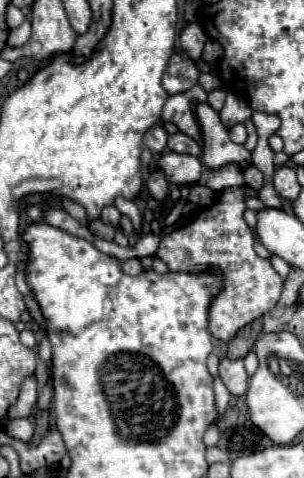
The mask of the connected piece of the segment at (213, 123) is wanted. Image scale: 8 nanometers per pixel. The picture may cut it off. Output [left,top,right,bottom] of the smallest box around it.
[196,102,250,168]

